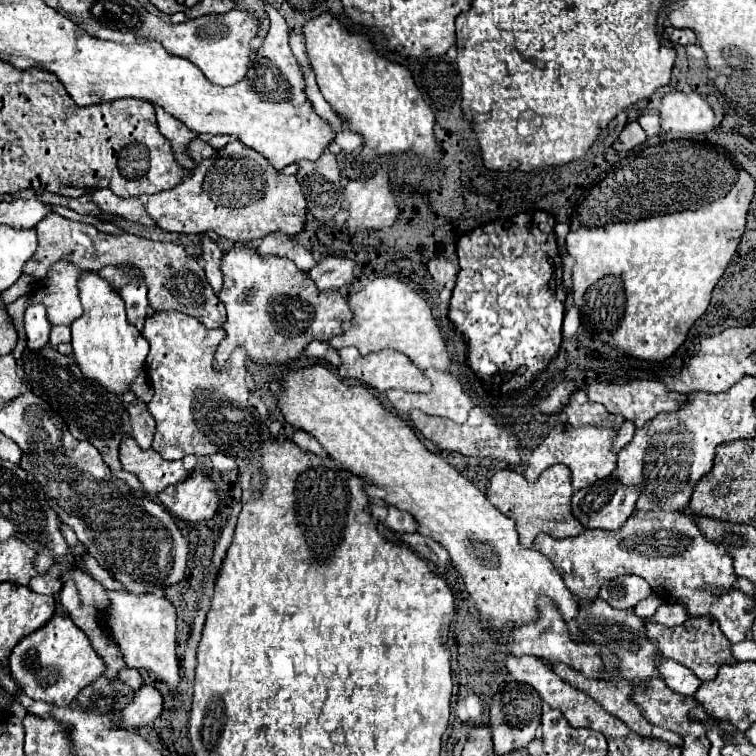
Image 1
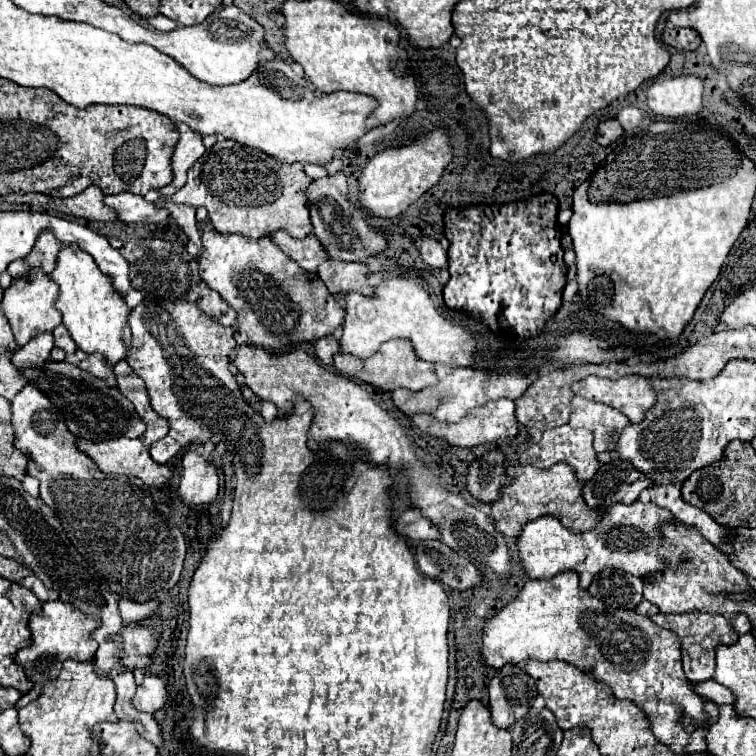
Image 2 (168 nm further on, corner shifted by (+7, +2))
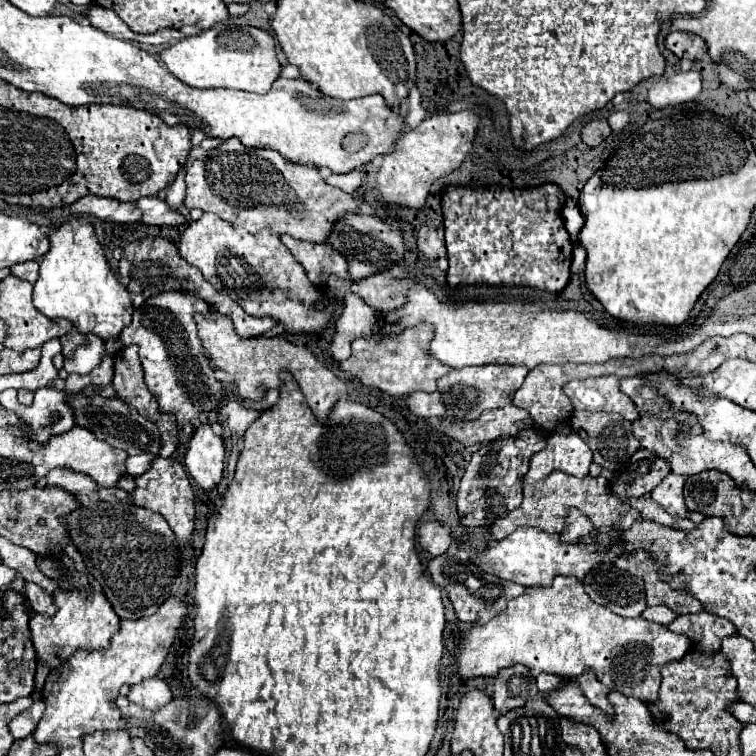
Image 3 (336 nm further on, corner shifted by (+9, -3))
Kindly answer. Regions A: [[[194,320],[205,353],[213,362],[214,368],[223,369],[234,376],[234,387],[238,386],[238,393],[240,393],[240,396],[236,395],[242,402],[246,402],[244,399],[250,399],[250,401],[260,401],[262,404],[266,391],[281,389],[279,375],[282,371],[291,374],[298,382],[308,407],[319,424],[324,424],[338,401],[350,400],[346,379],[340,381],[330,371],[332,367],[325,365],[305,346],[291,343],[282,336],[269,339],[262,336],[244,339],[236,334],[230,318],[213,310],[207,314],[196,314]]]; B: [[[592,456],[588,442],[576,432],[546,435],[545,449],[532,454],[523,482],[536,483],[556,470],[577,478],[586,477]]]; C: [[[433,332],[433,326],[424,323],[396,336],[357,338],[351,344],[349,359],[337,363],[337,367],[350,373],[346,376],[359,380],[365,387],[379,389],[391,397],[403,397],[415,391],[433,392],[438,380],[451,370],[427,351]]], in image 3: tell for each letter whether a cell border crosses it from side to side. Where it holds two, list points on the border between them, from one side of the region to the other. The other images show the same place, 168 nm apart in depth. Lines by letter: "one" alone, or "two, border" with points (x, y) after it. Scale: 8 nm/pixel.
A: one
B: one
C: one

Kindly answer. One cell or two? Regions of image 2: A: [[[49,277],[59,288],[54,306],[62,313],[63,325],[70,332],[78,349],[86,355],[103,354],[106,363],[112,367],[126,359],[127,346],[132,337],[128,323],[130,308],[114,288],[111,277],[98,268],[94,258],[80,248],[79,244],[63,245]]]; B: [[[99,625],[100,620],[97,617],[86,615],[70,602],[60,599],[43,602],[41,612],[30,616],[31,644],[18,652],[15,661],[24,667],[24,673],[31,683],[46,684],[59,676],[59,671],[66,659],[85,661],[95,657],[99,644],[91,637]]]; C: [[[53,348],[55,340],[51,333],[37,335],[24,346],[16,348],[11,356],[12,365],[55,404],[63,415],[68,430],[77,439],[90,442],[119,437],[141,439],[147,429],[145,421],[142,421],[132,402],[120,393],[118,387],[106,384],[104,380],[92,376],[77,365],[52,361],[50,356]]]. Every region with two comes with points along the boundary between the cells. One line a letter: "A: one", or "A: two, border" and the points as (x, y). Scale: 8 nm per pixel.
A: one
B: one
C: two, border (49, 359), (40, 366), (25, 367), (19, 370)

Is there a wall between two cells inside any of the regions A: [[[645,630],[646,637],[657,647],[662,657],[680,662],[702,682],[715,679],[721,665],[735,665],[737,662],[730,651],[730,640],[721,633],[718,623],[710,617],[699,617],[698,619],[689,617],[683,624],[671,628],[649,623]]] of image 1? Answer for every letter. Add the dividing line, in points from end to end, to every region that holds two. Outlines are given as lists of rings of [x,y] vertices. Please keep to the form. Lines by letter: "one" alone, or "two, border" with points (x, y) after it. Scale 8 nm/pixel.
A: one

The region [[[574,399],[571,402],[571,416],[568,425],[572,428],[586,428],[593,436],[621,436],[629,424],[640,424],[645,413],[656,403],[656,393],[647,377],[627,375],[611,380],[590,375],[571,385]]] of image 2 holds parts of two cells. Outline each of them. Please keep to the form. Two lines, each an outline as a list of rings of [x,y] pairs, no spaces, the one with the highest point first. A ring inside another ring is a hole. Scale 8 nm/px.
[[[590,375],[573,382],[573,395],[606,404],[622,411],[631,424],[640,424],[645,413],[656,403],[656,393],[647,377],[627,375],[611,380]]]
[[[574,395],[571,405],[568,425],[586,428],[593,436],[621,436],[624,428],[631,423],[622,411],[581,396]]]

